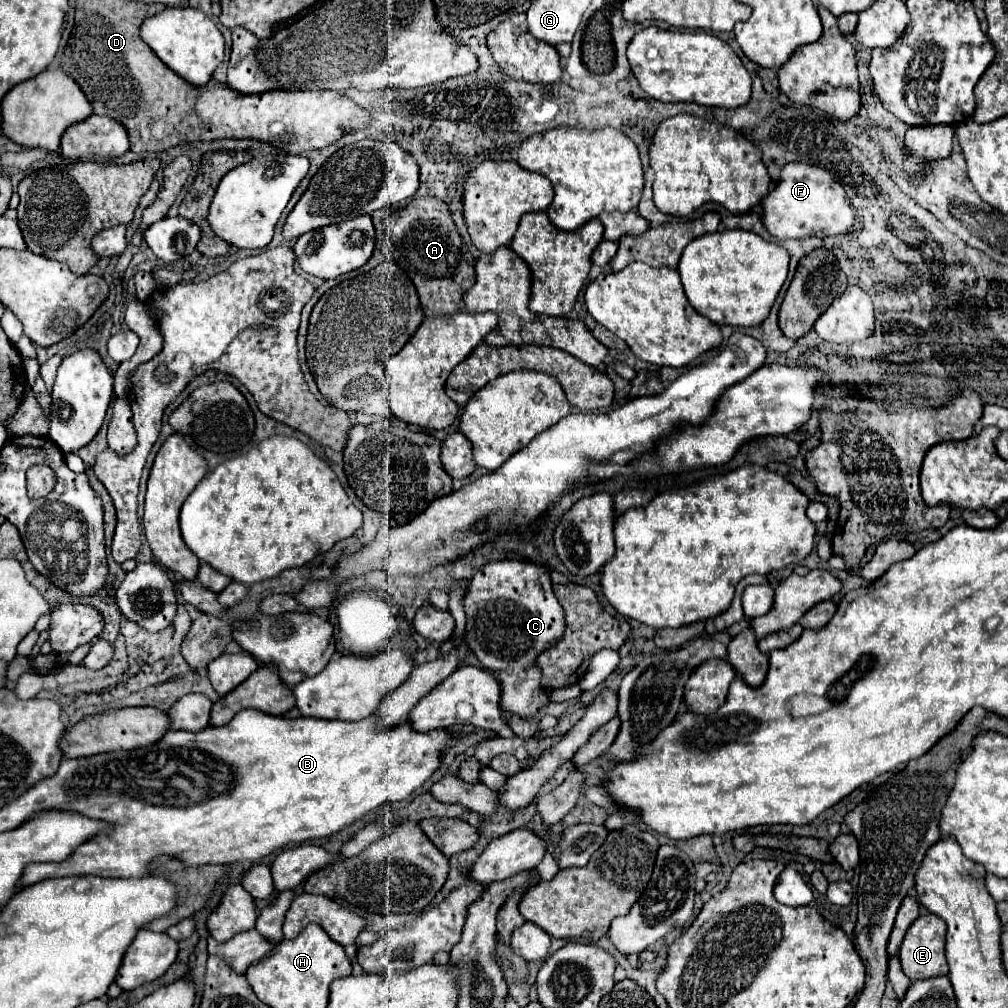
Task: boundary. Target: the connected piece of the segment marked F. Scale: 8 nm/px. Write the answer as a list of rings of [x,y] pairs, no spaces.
[[[787,163],[781,169],[777,187],[765,197],[761,205],[767,231],[779,241],[805,237],[837,237],[849,233],[855,223],[855,211],[847,199],[845,189],[829,171],[809,163]]]

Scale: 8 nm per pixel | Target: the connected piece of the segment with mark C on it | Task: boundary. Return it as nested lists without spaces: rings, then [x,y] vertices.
[[[493,561],[493,563],[487,563],[483,565],[471,579],[471,585],[463,597],[463,609],[465,609],[465,615],[467,615],[467,629],[465,629],[465,643],[467,647],[471,649],[471,653],[477,657],[477,661],[495,671],[497,677],[499,677],[499,683],[501,683],[501,717],[507,721],[507,717],[515,715],[515,717],[521,717],[521,719],[533,719],[533,715],[537,715],[537,711],[545,705],[549,705],[549,691],[543,689],[541,685],[541,669],[537,667],[537,657],[541,655],[541,651],[553,647],[559,639],[561,639],[561,633],[565,631],[565,615],[561,613],[561,605],[551,589],[551,577],[549,577],[549,569],[543,567],[543,565],[537,565],[537,563],[531,563],[531,561]]]

